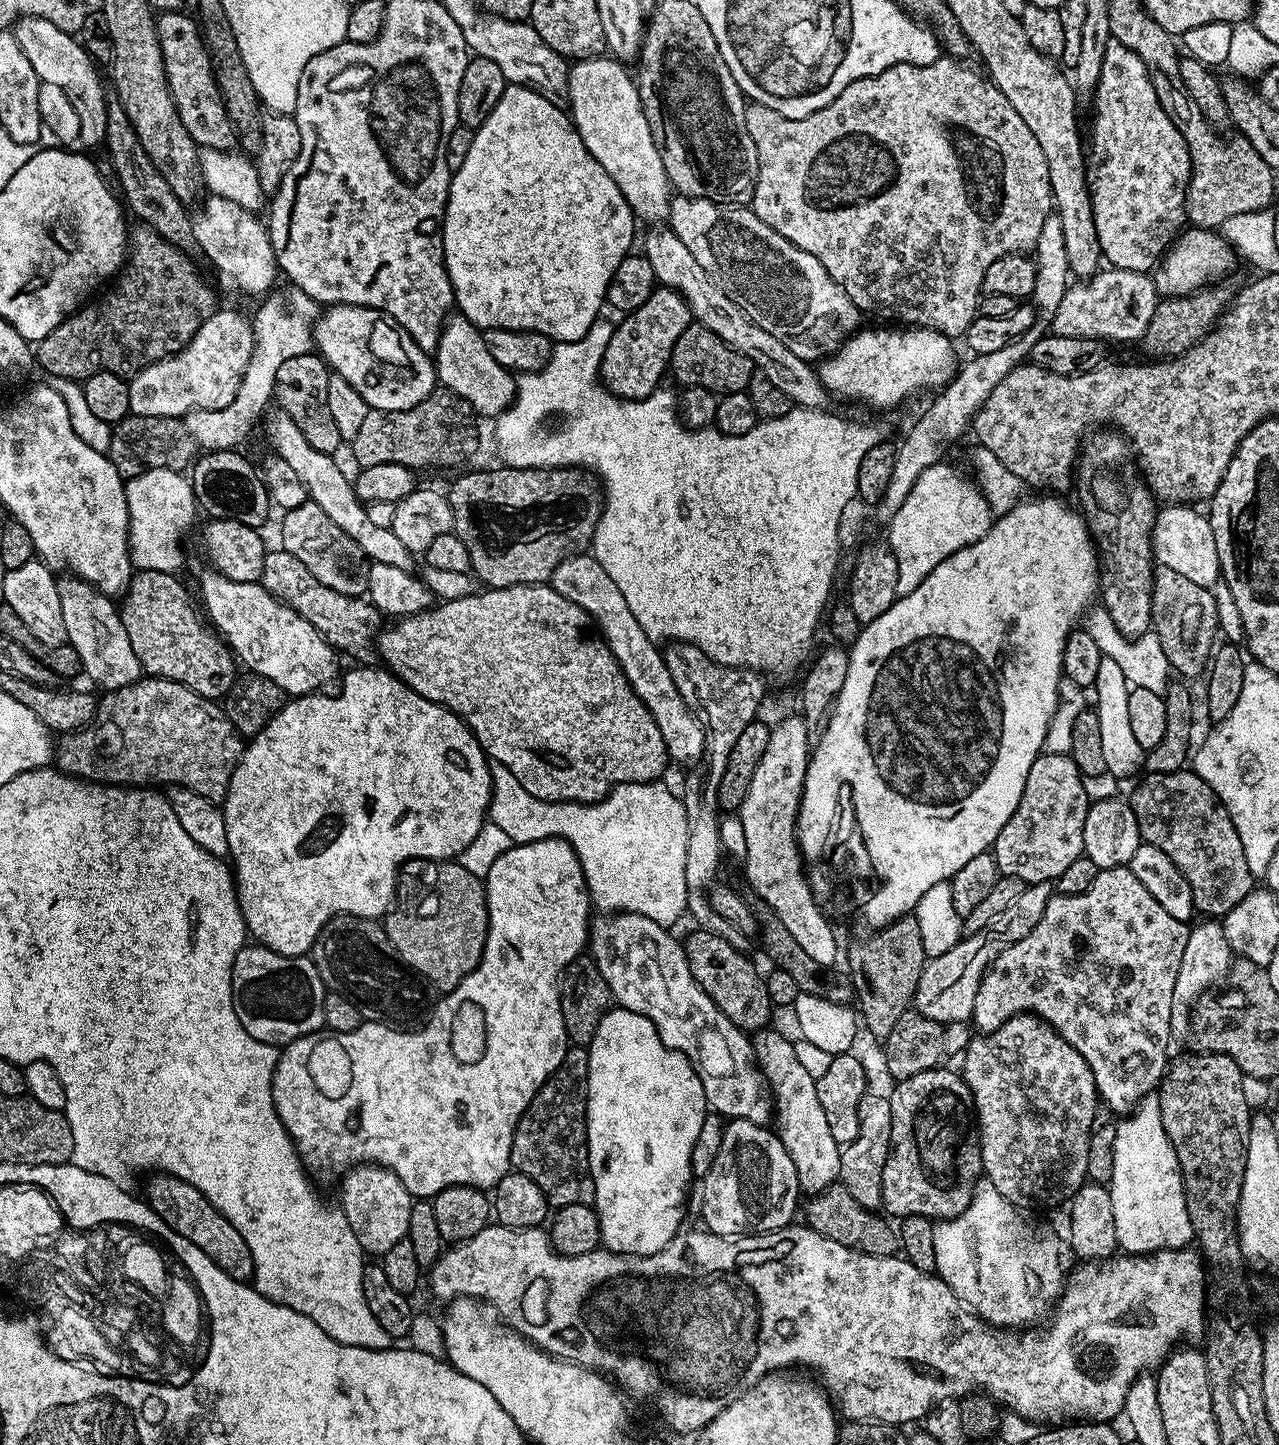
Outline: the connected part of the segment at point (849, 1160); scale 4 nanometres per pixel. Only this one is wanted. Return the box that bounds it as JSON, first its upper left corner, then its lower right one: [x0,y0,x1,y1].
[839,1094,890,1210]

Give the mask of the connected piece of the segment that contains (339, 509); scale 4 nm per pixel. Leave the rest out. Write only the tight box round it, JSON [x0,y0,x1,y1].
[266,410,414,572]

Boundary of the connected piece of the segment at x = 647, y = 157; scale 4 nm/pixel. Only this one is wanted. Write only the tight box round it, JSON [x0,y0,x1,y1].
[566,58,674,222]

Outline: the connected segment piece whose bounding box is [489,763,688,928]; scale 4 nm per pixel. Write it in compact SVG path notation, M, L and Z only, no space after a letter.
M498 763L491 765L492 780L492 800L489 804L489 819L491 823L501 827L515 844L529 844L532 841L545 840L548 837L558 837L567 841L575 853L578 854L579 864L582 866L584 877L586 878L588 895L591 903L600 908L599 911L608 914L640 913L651 921L658 922L659 925L670 928L681 917L684 918L687 906L686 888L686 854L688 846L688 820L686 820L686 810L681 797L674 794L663 781L648 781L646 783L624 783L616 785L607 795L595 804L560 803L557 801L547 801L534 798L532 794L518 781L508 767Z

